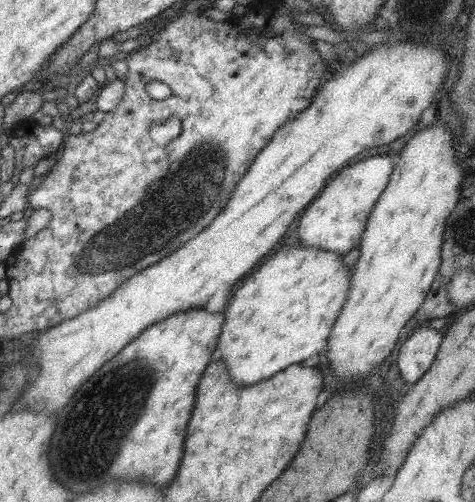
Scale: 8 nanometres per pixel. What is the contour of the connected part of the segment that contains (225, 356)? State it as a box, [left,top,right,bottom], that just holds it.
[215,242,352,386]

